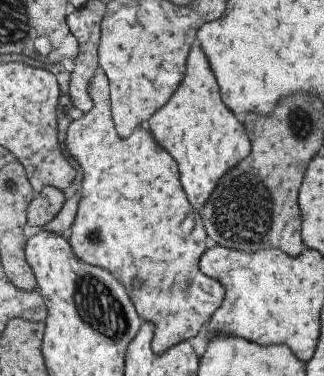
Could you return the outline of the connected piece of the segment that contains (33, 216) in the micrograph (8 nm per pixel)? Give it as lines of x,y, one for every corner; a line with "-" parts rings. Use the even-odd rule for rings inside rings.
44,187
40,193
34,193
32,201
26,207
28,225
35,226
39,230
52,221
54,215
58,215
64,202
62,191
55,187

